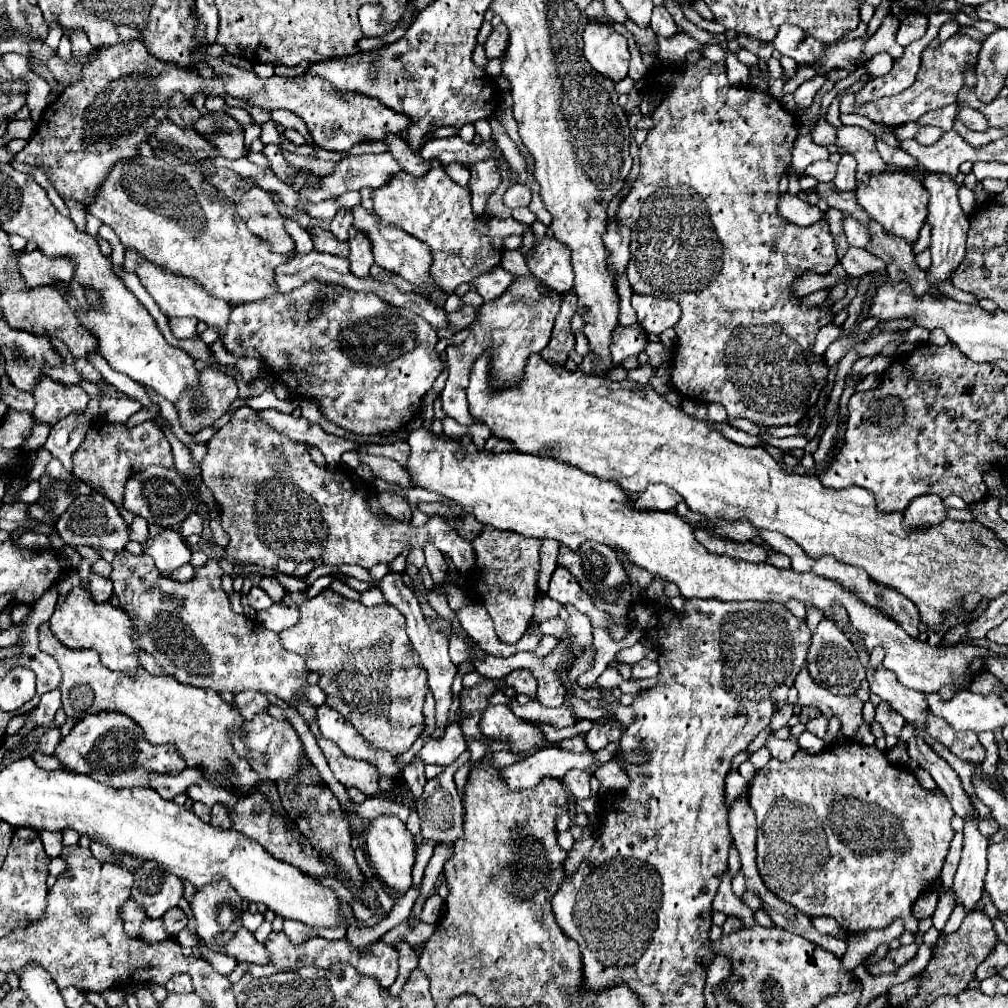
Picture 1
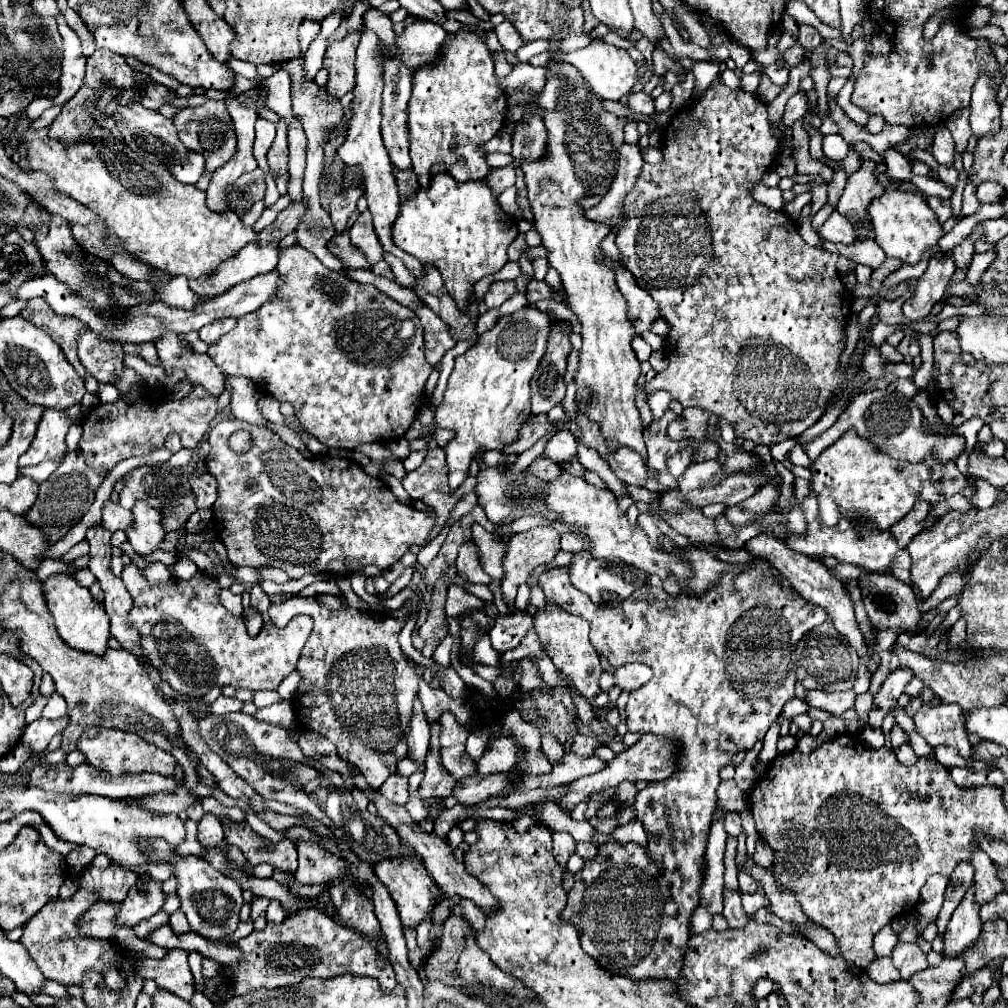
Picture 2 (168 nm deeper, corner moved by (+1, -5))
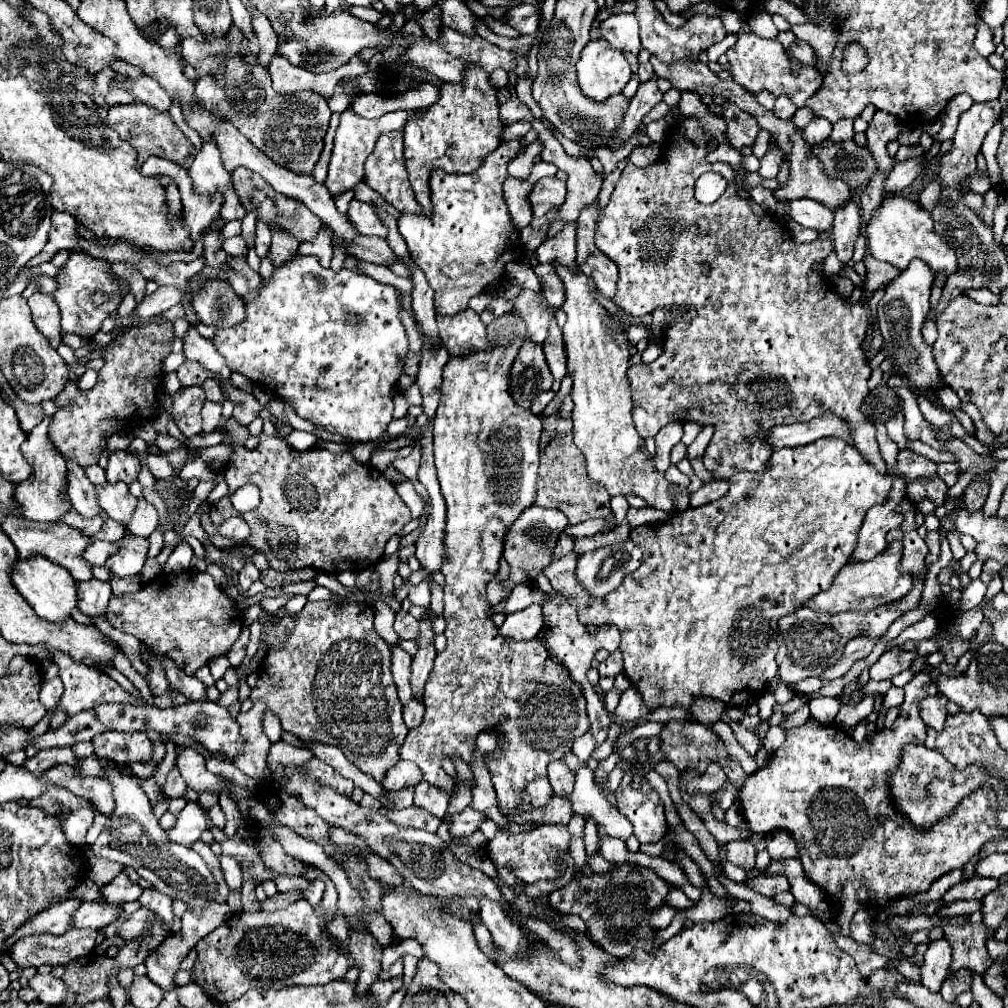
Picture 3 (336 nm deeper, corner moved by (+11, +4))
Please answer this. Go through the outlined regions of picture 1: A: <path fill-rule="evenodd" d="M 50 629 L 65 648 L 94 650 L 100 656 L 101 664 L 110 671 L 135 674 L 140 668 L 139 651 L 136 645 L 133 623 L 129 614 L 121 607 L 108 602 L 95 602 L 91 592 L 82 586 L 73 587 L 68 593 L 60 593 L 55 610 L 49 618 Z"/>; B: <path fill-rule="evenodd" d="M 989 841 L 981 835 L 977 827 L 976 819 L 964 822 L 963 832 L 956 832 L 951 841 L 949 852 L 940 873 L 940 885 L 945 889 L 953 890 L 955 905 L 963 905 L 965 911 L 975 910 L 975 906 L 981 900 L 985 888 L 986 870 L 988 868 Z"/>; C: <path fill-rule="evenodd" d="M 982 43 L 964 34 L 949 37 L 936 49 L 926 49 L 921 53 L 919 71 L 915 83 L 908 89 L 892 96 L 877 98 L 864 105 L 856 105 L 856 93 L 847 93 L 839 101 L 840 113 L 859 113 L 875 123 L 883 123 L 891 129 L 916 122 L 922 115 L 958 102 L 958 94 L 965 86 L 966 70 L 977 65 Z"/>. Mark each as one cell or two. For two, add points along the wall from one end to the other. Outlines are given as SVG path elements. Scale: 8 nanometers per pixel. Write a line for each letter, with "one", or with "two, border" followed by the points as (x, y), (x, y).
A: one
B: two, border (963, 832), (960, 859), (953, 874), (951, 887)
C: one

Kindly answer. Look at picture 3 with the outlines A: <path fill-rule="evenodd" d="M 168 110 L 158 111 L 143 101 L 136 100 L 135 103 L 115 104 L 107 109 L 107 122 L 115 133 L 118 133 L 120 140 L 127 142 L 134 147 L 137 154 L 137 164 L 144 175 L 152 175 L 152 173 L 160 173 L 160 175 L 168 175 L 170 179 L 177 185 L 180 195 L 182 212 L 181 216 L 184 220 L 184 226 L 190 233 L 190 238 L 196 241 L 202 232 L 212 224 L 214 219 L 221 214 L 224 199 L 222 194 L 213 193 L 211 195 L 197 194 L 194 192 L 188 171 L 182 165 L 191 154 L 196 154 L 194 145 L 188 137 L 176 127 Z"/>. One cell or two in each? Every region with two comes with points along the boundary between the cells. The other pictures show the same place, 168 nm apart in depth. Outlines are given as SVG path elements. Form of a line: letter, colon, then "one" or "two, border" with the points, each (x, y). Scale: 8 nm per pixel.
A: two, border (139, 166), (153, 155), (166, 158), (181, 166)

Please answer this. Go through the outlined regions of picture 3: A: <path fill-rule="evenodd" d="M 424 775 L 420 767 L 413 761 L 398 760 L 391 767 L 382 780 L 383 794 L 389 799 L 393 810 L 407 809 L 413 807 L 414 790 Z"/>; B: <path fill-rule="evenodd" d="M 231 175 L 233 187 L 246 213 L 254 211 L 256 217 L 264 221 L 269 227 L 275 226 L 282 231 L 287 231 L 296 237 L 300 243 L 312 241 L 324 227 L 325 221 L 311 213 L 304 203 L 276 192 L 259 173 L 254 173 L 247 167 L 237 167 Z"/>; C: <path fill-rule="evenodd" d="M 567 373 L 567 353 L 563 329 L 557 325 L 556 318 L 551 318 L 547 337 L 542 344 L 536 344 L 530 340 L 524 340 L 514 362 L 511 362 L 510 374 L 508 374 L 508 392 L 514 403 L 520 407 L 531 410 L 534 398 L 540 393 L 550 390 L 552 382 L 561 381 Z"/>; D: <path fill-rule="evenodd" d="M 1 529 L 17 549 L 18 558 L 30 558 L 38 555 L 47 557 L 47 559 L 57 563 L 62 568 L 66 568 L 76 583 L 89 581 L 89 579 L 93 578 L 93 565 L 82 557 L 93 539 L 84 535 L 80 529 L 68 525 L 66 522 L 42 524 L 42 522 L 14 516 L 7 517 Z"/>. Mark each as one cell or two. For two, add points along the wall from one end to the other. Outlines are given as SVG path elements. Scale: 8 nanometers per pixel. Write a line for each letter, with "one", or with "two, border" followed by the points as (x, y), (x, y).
A: two, border (412, 788), (404, 787), (400, 790), (384, 791)
B: one
C: two, border (541, 344), (542, 355), (555, 380)
D: one

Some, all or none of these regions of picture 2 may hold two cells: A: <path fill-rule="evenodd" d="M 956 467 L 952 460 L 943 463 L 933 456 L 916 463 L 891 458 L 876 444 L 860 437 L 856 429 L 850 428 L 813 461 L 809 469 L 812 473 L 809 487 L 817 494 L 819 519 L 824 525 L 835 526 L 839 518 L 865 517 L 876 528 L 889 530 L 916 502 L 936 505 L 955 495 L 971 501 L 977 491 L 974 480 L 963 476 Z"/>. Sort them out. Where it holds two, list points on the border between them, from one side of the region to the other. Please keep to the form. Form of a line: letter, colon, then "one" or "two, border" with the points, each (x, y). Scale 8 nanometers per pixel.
A: one

